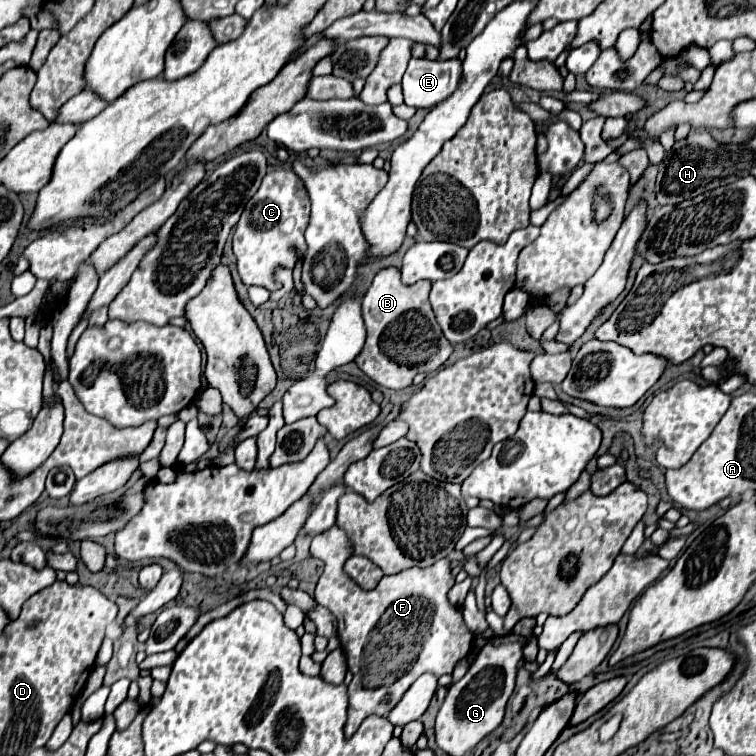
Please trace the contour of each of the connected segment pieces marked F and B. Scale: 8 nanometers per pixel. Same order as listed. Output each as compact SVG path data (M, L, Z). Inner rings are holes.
M337 525L311 541L311 557L325 563L315 587L315 601L337 617L337 633L353 675L349 683L349 719L345 725L347 739L365 717L387 717L419 675L427 671L435 671L439 677L451 675L455 665L469 655L471 639L475 637L465 627L461 609L447 601L447 593L455 585L449 559L441 559L427 569L413 567L383 577L377 589L363 591L343 571L345 561L353 555L351 551L349 537Z
M389 267L375 275L371 287L363 297L363 321L367 329L367 341L359 357L357 367L373 379L377 385L399 391L411 385L417 373L437 371L453 353L453 345L445 341L443 331L429 305L429 281L419 281L405 287L399 277L399 269Z

